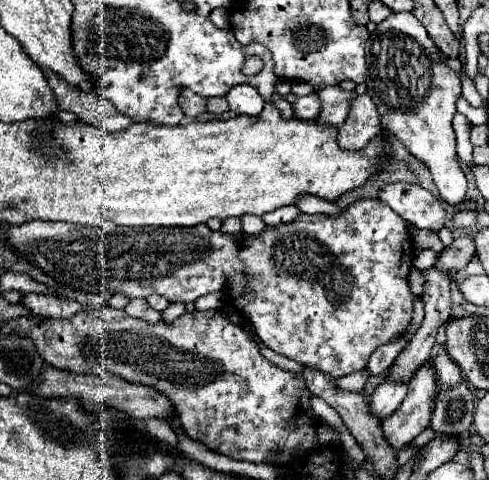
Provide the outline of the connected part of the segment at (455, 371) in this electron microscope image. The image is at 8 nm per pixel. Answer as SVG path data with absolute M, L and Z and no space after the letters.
M440 350L434 358L434 368L438 370L438 392L442 392L446 386L456 386L460 384L464 378L460 374L458 364L454 364L448 356L446 350Z

